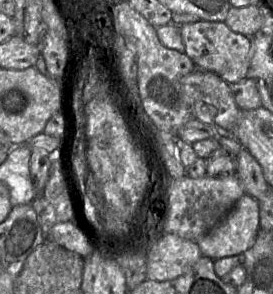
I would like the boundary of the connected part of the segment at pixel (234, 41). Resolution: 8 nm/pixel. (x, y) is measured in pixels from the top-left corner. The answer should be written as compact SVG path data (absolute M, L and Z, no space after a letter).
M200 20L178 27L185 45L185 53L196 67L217 74L229 84L240 82L247 77L252 56L250 37L232 31L224 22Z

